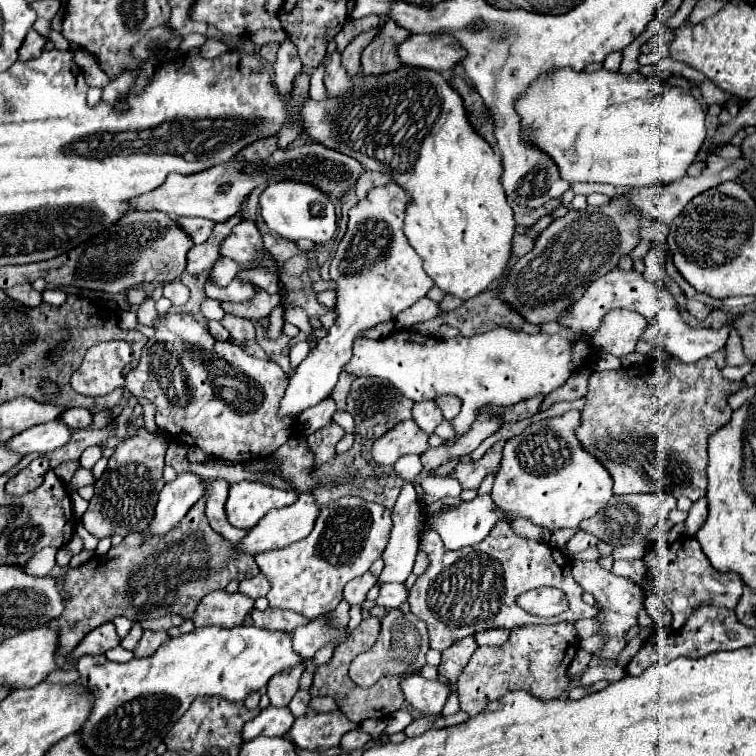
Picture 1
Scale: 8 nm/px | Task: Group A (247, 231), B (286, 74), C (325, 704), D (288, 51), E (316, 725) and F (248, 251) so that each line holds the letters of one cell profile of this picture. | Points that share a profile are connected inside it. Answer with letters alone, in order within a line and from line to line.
A F
B D
C
E

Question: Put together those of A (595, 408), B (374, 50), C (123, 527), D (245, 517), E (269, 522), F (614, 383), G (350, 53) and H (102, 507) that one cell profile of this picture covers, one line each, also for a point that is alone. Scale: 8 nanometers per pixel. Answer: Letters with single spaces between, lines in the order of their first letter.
A F
B
C H
D
E
G

